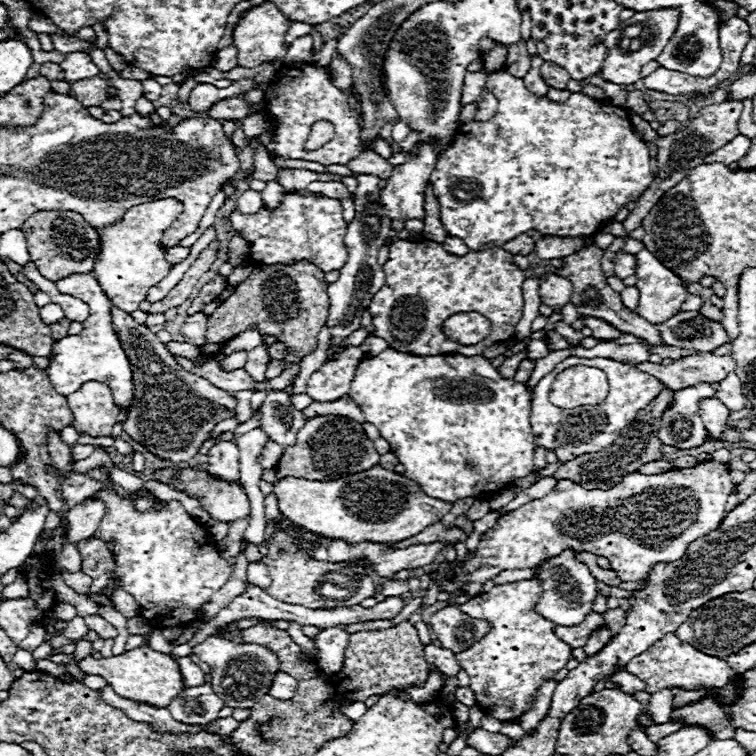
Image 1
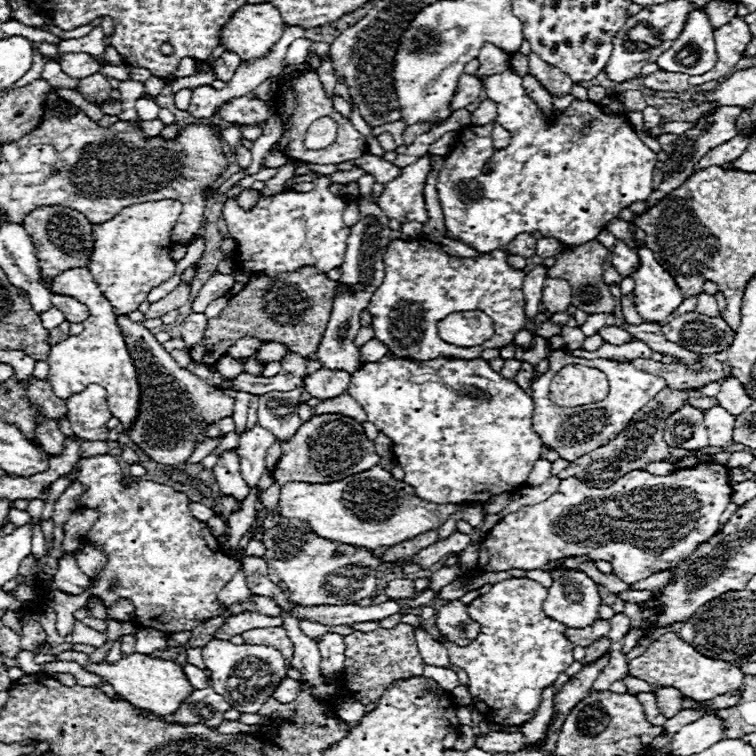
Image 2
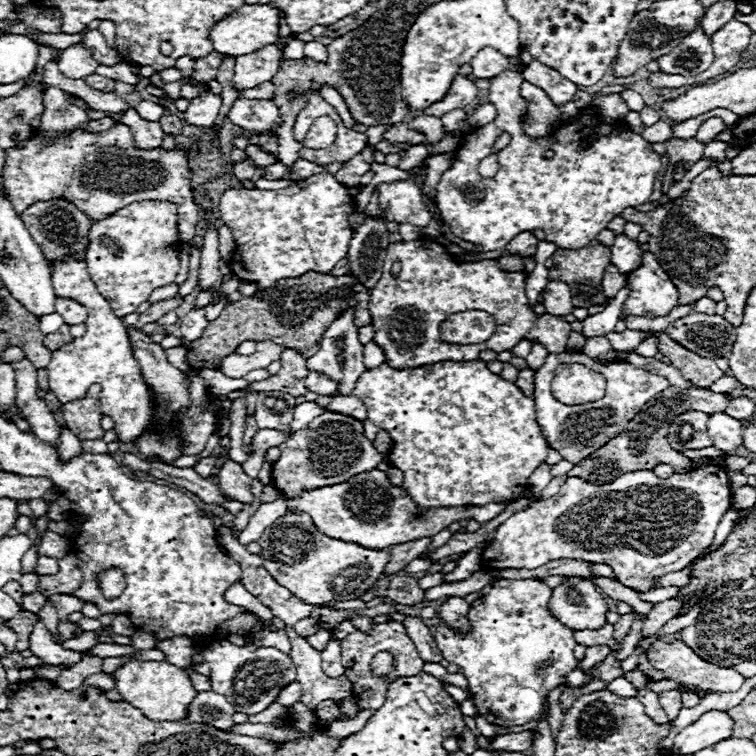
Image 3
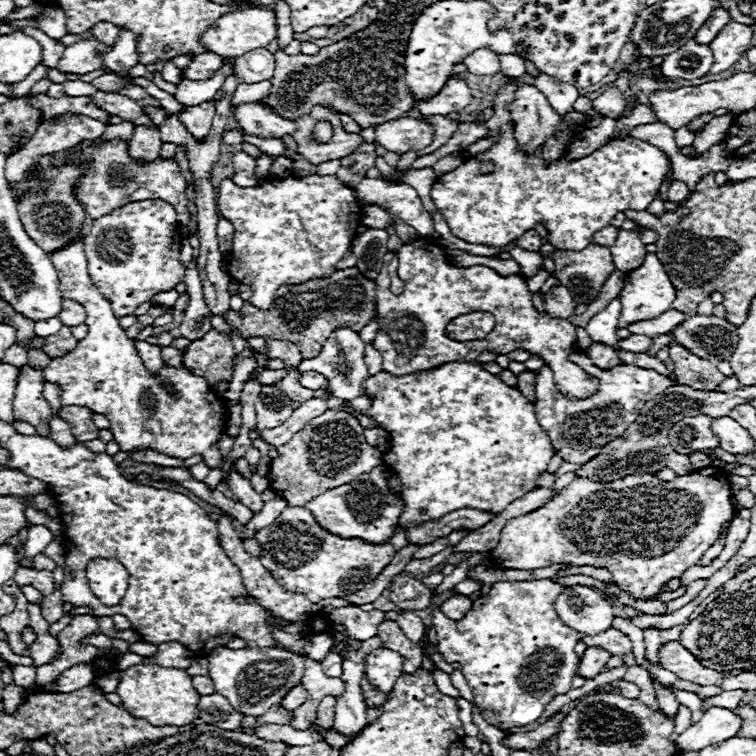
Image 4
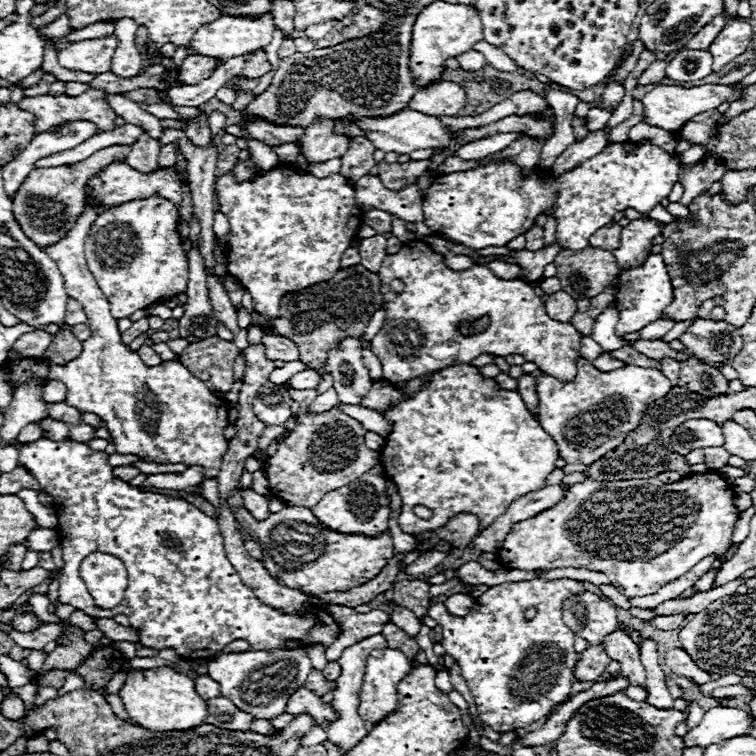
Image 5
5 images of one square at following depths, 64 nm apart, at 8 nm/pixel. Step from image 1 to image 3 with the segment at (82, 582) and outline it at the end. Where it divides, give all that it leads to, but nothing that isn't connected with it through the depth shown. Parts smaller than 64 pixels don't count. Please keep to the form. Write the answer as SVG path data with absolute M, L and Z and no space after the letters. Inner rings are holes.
M68 552L64 558L58 560L60 570L56 576L40 576L40 592L44 596L50 594L72 594L72 590L78 590L82 584L82 572L78 568L78 562L72 552Z

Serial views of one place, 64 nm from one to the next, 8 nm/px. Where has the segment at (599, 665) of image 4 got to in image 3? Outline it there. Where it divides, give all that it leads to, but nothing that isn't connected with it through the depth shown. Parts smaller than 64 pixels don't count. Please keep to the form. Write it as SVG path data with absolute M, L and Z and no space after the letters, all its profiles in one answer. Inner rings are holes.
M590 646L586 648L586 656L580 660L580 666L584 672L594 670L600 662L604 662L604 658L610 654L608 646Z

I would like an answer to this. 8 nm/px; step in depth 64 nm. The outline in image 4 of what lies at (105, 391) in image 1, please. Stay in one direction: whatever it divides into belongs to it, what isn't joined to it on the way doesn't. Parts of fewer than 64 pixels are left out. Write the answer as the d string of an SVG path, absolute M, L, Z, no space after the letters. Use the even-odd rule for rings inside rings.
M62 406L62 410L60 410L60 418L64 418L68 422L68 426L78 442L98 438L100 430L94 426L92 414L94 412L86 406Z

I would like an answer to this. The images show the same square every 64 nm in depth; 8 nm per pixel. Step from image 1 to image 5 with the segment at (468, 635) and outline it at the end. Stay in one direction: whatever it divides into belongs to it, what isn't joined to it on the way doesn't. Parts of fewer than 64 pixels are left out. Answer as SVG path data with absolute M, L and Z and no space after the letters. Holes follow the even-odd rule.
M454 594L444 602L444 606L452 616L466 616L474 606L474 598L468 594Z

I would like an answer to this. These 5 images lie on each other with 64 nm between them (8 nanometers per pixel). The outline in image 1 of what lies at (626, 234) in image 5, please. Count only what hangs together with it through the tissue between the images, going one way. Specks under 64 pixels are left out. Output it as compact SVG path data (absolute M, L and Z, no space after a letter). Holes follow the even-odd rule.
M622 250L616 252L614 258L614 276L624 280L636 272L636 258L632 254L624 254Z

